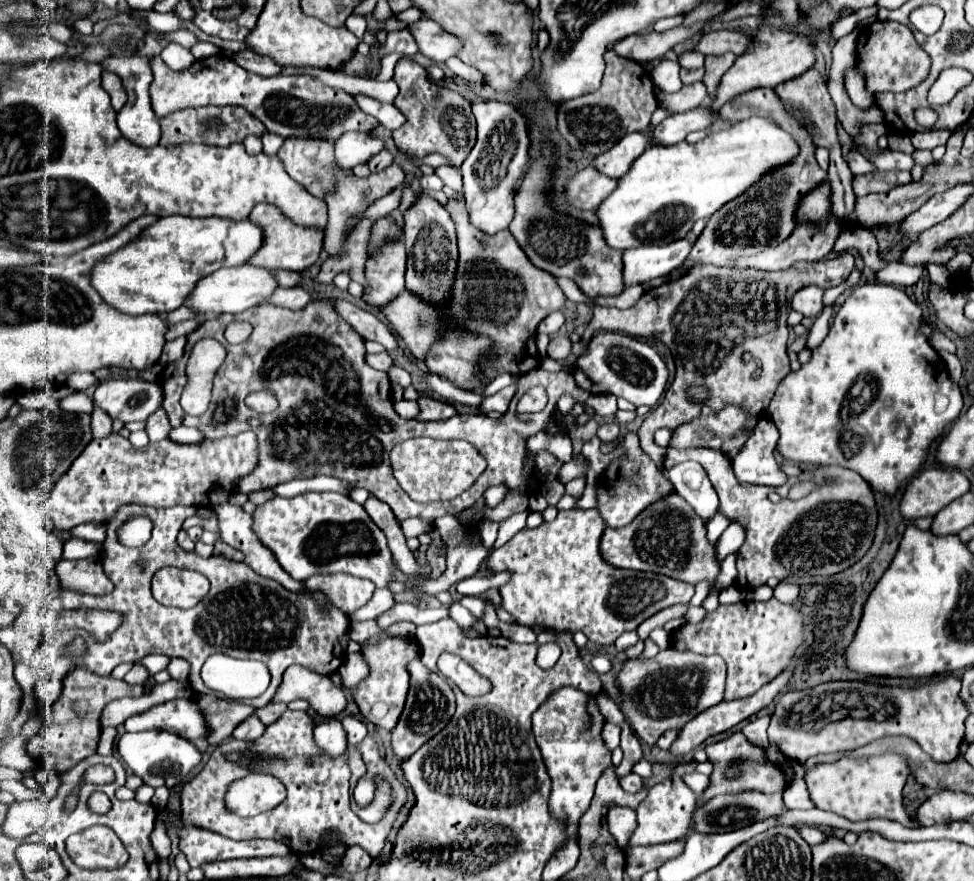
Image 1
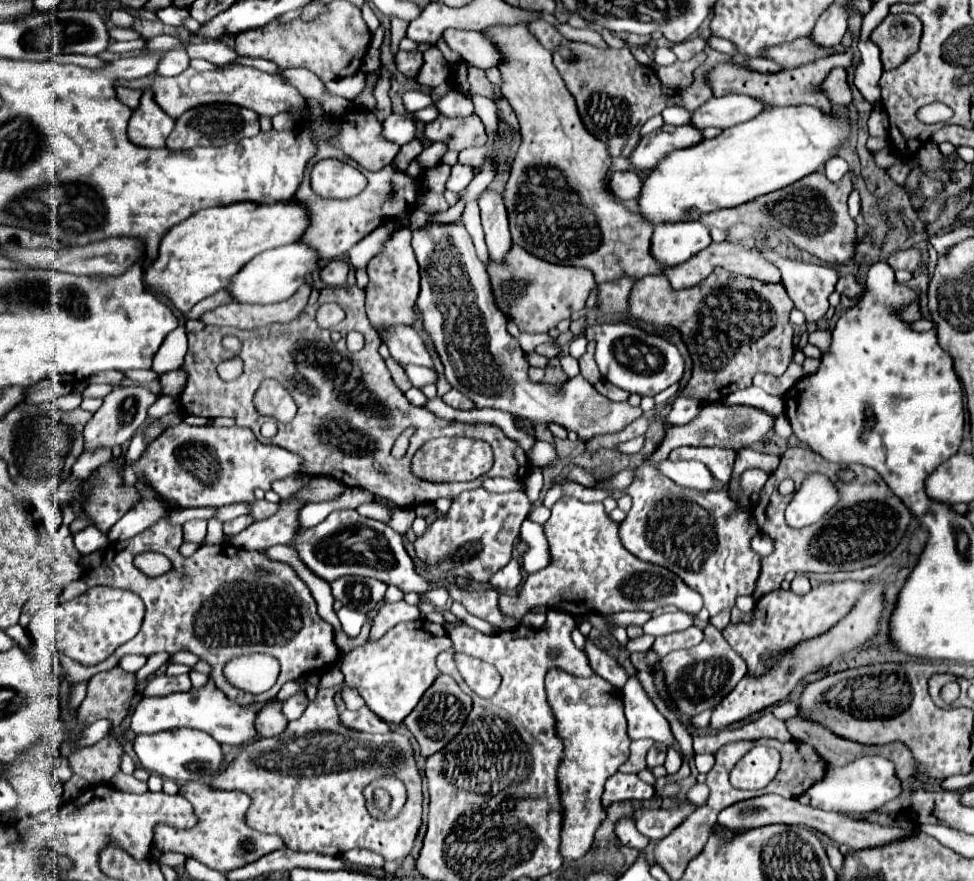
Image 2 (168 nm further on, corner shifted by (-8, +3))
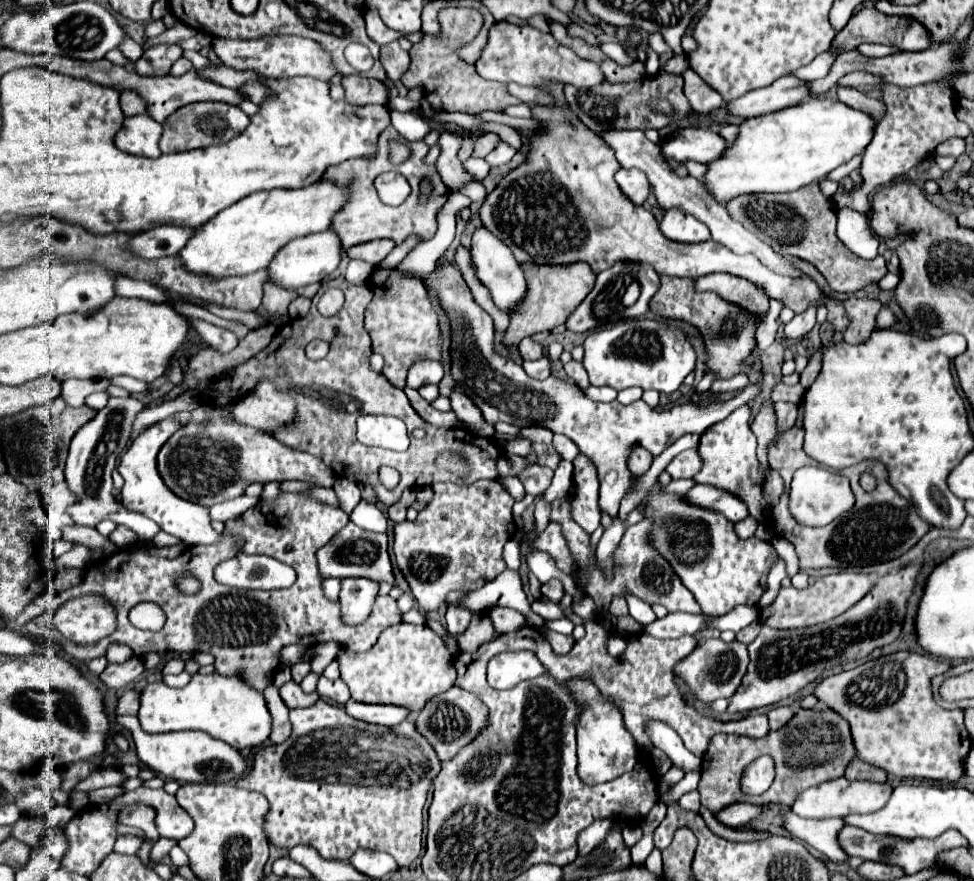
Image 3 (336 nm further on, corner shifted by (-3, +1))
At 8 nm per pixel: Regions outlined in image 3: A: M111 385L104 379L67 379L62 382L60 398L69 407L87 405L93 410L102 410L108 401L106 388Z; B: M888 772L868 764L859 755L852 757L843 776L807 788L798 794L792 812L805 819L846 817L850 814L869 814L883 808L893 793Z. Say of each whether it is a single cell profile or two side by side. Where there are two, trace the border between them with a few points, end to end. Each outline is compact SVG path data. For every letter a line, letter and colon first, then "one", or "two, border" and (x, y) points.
A: two, border (105, 391), (100, 390), (91, 393), (83, 401), (84, 404)
B: two, border (843, 775), (848, 779), (869, 779), (889, 782)

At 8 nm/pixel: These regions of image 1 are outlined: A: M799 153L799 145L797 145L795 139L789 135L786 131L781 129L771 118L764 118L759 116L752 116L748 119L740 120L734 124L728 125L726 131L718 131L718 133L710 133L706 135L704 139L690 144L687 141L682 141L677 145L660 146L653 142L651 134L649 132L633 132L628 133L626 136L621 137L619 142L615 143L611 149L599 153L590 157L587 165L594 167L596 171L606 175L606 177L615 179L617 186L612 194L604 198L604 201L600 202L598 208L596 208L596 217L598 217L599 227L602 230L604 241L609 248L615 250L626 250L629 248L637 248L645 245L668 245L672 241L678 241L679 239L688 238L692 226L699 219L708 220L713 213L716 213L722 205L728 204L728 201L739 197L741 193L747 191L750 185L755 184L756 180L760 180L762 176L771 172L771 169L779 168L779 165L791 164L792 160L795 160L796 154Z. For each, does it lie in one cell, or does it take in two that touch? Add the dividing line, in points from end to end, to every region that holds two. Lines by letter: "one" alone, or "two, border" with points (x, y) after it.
A: two, border (654, 143), (649, 145), (631, 163), (630, 167), (615, 179)

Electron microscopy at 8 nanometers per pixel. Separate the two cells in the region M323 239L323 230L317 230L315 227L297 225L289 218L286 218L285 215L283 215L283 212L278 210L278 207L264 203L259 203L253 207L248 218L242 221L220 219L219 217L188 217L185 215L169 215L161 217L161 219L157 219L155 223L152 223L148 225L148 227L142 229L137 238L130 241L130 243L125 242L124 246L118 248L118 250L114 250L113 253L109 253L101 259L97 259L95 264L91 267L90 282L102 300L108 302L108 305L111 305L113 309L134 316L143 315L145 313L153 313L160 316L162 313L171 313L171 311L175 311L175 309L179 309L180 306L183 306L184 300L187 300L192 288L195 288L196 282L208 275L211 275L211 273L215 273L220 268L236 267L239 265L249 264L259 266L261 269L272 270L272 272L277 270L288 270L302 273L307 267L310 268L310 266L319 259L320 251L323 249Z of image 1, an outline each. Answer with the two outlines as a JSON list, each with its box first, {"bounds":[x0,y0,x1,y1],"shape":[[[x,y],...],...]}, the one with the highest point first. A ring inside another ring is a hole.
[{"bounds":[247,203,323,273],"shape":[[[259,203],[253,207],[247,219],[252,221],[255,225],[260,226],[260,229],[263,230],[263,245],[261,245],[256,253],[248,259],[247,264],[259,266],[261,269],[269,269],[272,270],[272,272],[277,270],[288,270],[302,273],[307,267],[310,268],[310,266],[319,259],[320,251],[323,249],[323,230],[317,230],[315,227],[297,225],[289,218],[286,218],[283,212],[278,210],[278,207],[264,203]]]},{"bounds":[90,215,263,315],"shape":[[[169,215],[142,229],[137,238],[97,259],[90,282],[102,300],[129,315],[171,313],[183,306],[196,282],[220,268],[245,265],[263,245],[263,230],[252,221]]]}]

